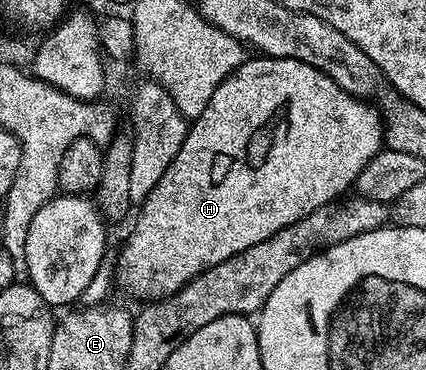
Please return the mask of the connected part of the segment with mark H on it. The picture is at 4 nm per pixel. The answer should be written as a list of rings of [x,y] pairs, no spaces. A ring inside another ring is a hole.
[[[266,56],[246,57],[245,62],[235,72],[231,72],[229,77],[215,88],[211,100],[207,100],[207,108],[189,122],[189,131],[183,140],[183,148],[175,152],[175,160],[163,172],[159,184],[151,188],[151,192],[146,196],[144,202],[140,203],[137,214],[137,223],[133,226],[133,231],[129,234],[129,239],[125,242],[125,247],[121,250],[121,259],[117,262],[117,282],[125,286],[129,294],[134,294],[141,300],[156,300],[166,298],[175,292],[179,292],[195,276],[199,276],[203,271],[215,268],[215,264],[223,264],[223,260],[231,260],[239,252],[259,244],[263,240],[273,238],[275,232],[295,224],[295,220],[303,220],[315,208],[323,208],[323,204],[338,201],[346,193],[345,189],[352,187],[357,181],[359,172],[373,159],[383,148],[383,118],[374,107],[368,106],[365,100],[353,94],[348,94],[339,87],[332,78],[323,72],[315,69],[311,64],[301,63],[295,59],[279,59]]]

